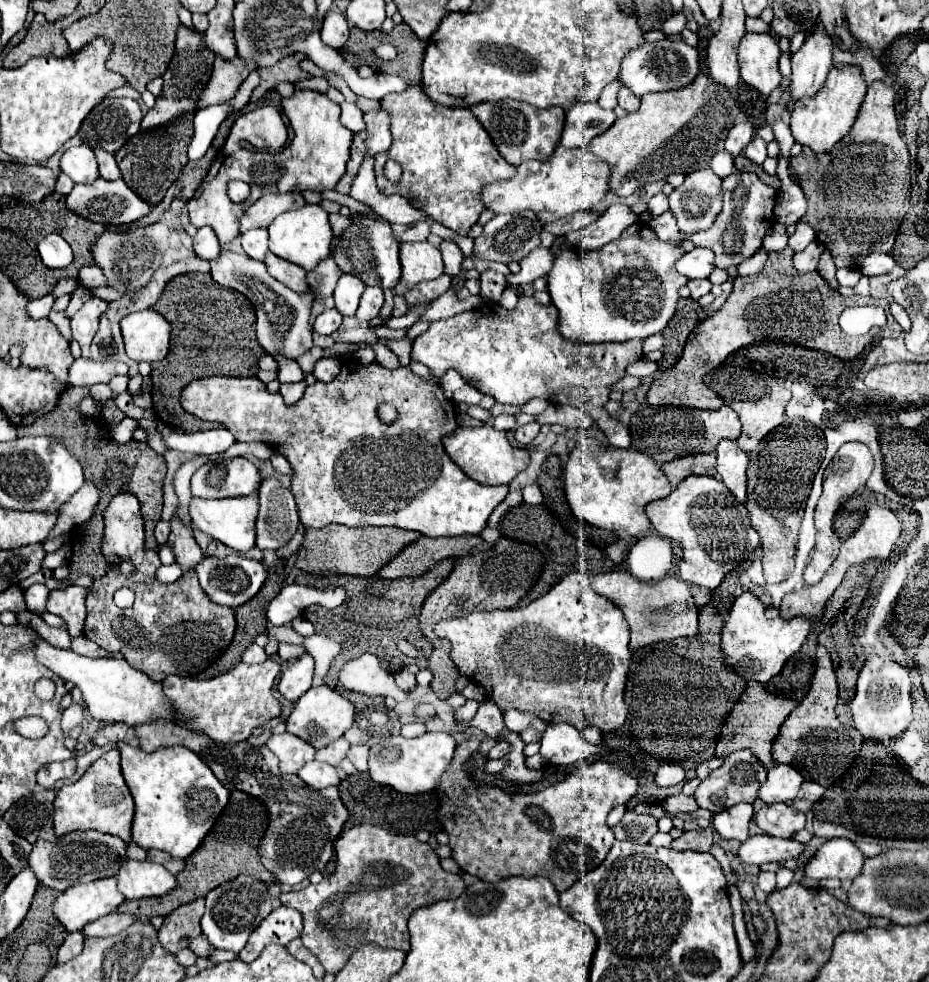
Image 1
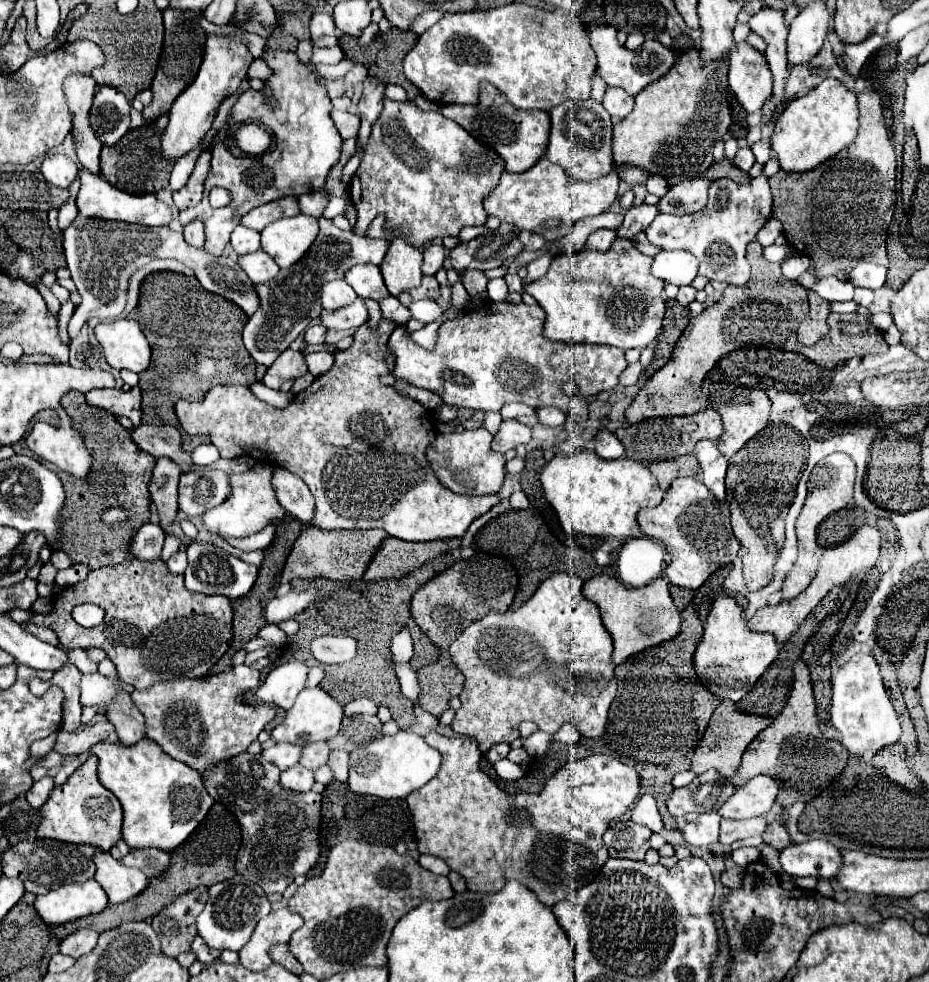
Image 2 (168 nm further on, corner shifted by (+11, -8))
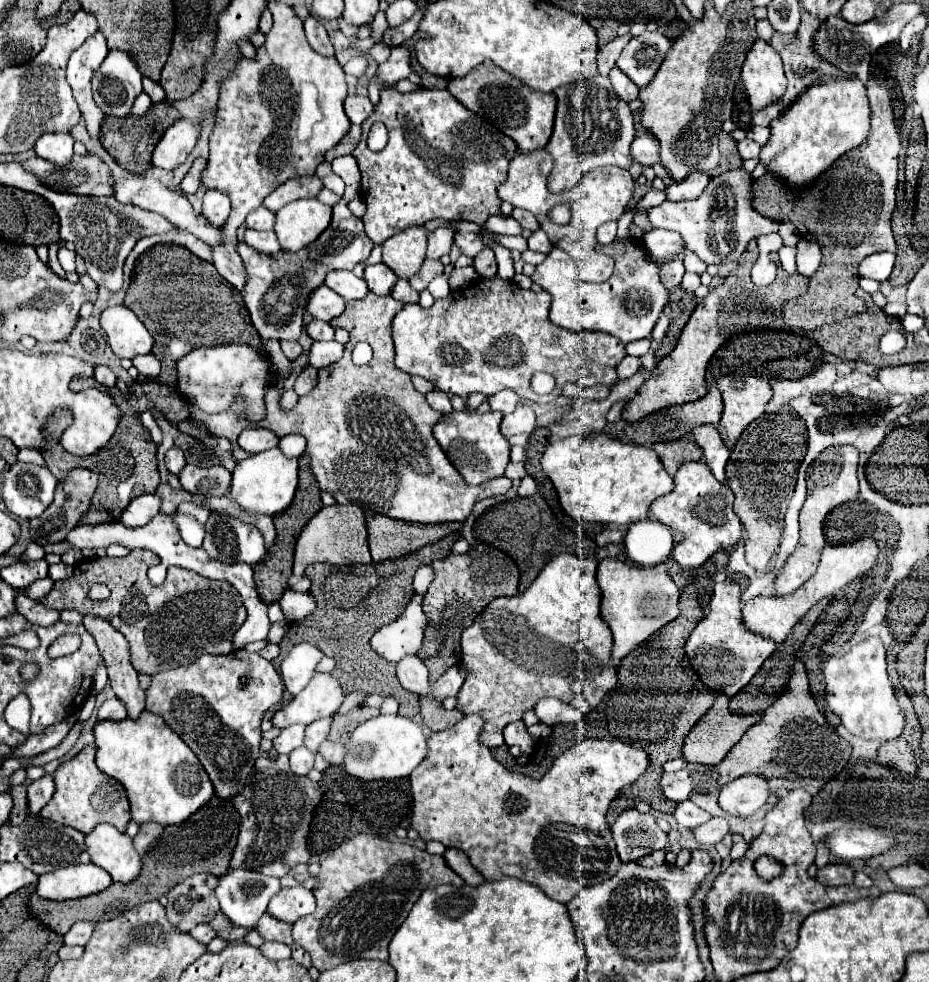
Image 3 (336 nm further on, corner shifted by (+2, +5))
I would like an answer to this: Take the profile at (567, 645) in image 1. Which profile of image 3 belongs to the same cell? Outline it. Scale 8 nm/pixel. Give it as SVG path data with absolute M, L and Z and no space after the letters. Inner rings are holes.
M573 553L557 555L541 569L541 573L523 593L493 599L479 613L475 623L463 631L461 653L463 665L469 669L469 675L465 685L457 693L455 709L459 709L463 715L477 713L485 721L481 731L481 743L485 747L501 747L505 725L511 721L519 721L523 711L533 709L535 703L543 697L557 697L563 703L571 703L571 685L581 683L583 695L587 697L589 705L595 707L617 685L617 673L611 663L613 637L599 615L601 591L595 581L595 571L597 559L585 559Z

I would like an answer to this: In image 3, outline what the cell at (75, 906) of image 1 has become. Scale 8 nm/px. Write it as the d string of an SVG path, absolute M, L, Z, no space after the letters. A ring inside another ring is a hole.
M79 863L57 867L51 873L39 877L37 895L41 899L51 901L65 901L65 899L79 899L93 893L99 893L111 885L111 875L93 865L93 863Z

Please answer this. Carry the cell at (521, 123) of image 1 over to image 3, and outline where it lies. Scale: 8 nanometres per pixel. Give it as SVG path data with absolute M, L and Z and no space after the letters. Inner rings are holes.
M491 61L477 65L477 69L473 69L465 77L451 79L447 89L459 103L463 103L467 109L487 119L499 131L511 137L517 143L521 153L543 149L547 145L551 131L553 131L553 119L555 119L555 95L553 93L541 93L541 91L535 91L523 85L517 77L505 73L501 67L493 65Z

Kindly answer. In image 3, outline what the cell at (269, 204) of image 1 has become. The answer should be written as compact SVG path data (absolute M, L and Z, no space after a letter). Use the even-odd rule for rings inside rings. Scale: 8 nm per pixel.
M317 175L289 179L287 183L279 185L271 195L267 195L265 201L263 201L263 205L267 209L271 209L271 211L279 211L283 205L287 205L287 203L291 203L295 199L317 197L321 189L323 189L323 181Z

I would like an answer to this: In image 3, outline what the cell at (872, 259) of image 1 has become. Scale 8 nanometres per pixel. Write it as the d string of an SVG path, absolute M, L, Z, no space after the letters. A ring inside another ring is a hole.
M889 251L873 253L861 261L859 275L875 281L887 281L893 271L893 263L895 263L895 253L889 253Z

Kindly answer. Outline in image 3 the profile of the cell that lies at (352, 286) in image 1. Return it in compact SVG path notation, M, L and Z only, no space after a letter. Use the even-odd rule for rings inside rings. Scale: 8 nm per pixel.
M331 271L325 277L325 285L333 289L337 295L345 297L345 301L363 299L369 293L365 281L359 279L353 271Z

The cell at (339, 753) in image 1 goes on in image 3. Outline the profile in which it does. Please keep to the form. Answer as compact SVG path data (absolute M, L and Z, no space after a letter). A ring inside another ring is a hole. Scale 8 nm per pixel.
M331 717L317 719L311 725L307 725L307 729L305 729L305 747L315 753L319 749L319 745L327 739L329 729L331 729Z

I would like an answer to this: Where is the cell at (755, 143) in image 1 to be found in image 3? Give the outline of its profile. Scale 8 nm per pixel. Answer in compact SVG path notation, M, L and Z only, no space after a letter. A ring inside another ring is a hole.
M743 139L741 143L737 143L737 149L739 149L741 159L751 159L751 157L759 157L761 145L755 143L755 141L751 141L751 139Z

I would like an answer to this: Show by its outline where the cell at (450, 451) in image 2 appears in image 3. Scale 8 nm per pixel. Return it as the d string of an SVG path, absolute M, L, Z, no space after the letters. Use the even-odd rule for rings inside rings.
M451 411L443 415L433 427L433 435L443 447L447 459L455 465L455 469L469 485L481 485L493 477L501 477L509 463L511 447L499 431L501 419L503 413L499 411L489 411L483 415L477 411Z

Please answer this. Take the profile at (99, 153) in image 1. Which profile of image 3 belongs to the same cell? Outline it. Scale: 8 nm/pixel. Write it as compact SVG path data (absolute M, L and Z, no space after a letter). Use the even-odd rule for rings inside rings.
M97 31L79 49L73 51L69 65L67 65L67 81L73 89L73 97L79 103L87 129L93 137L99 137L101 123L103 123L103 111L93 101L91 77L101 65L101 61L105 59L105 53L109 53L105 35Z

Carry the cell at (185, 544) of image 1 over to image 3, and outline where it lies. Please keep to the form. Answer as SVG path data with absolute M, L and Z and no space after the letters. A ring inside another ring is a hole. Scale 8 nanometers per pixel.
M171 447L171 449L165 453L165 465L167 465L167 469L169 469L171 473L175 473L175 475L181 473L181 469L185 467L185 457L183 457L183 453L181 453L179 447Z

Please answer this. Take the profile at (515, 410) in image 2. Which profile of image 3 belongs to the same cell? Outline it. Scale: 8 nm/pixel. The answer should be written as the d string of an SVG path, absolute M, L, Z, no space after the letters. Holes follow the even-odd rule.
M503 389L503 391L495 393L495 395L491 395L489 401L491 401L491 409L493 409L493 411L511 413L511 411L515 409L515 405L519 403L519 397L517 397L517 393L511 391L511 389Z

